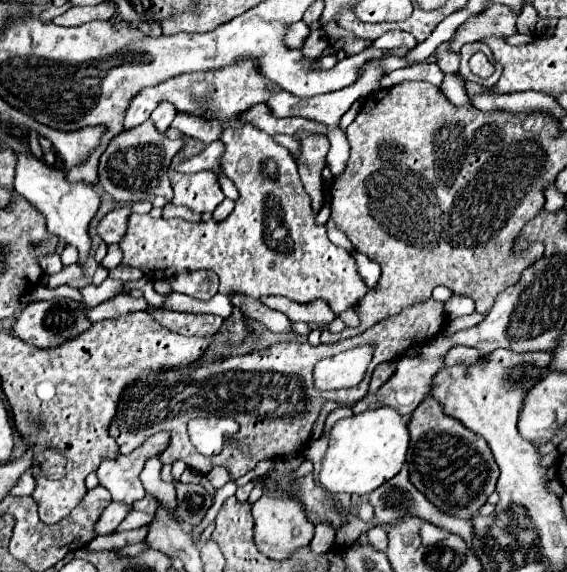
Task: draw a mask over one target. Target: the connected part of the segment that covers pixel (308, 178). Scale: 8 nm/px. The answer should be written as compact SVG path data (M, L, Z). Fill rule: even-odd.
M298 131L296 137L300 139L300 157L298 157L298 173L304 183L306 193L312 199L312 209L318 213L324 205L324 179L322 169L326 161L326 153L330 149L330 141L326 135Z

